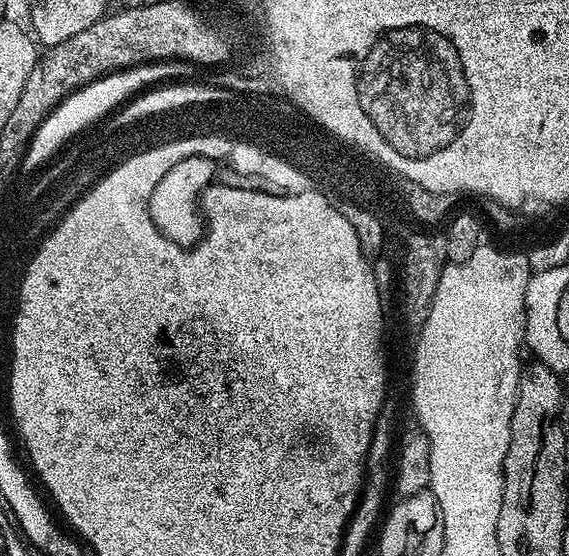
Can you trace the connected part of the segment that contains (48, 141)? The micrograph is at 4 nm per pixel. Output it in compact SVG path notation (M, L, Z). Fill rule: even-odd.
M159 61L146 65L138 65L134 68L122 69L118 72L111 72L92 83L85 84L72 94L68 95L58 104L56 110L52 112L40 124L36 134L30 139L30 144L22 156L20 165L21 171L39 171L52 159L55 159L76 137L91 129L94 125L101 123L104 116L112 110L117 111L125 105L133 96L143 93L146 89L154 85L172 80L174 76L180 75L185 68L181 61Z

